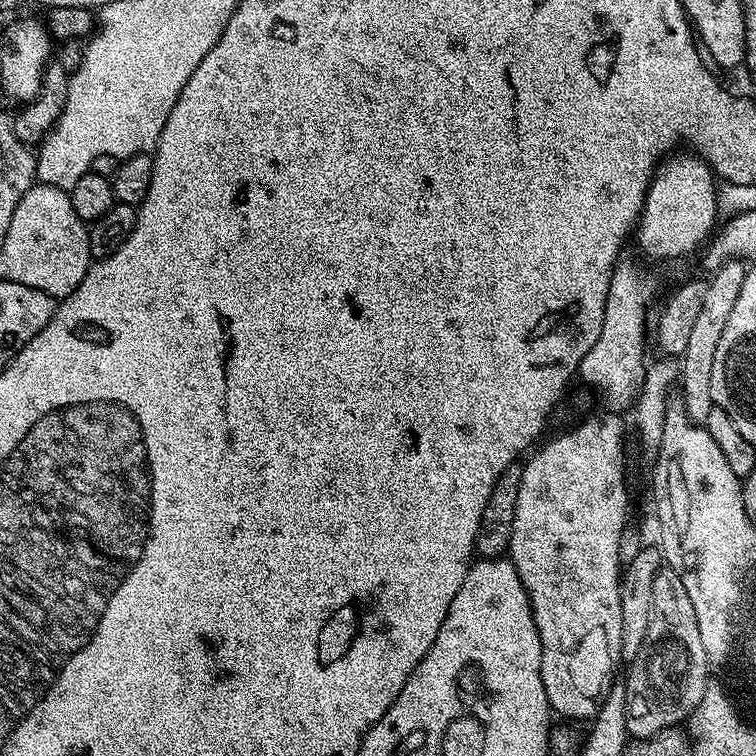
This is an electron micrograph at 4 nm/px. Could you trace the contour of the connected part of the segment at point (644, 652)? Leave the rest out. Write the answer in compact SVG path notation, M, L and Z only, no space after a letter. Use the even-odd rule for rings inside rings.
M661 567L654 578L652 615L642 646L630 661L628 680L623 681L628 734L638 740L651 740L662 730L683 725L710 688L710 661L702 646L702 634L698 634L694 605L679 573L670 567Z

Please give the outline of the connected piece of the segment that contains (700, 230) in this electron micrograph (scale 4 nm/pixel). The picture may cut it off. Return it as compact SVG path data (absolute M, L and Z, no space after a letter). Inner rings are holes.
M669 155L657 167L634 232L634 240L652 260L676 260L694 251L701 243L700 248L713 235L718 224L717 177L699 155L676 155Z

